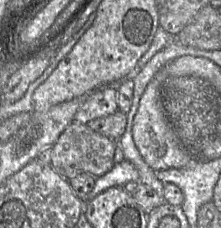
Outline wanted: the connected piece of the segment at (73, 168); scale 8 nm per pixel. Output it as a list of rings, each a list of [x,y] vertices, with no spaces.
[[[72,122],[61,133],[52,146],[52,168],[63,178],[70,180],[79,173],[85,172],[100,177],[115,165],[114,153],[117,141],[93,131],[87,124]]]

